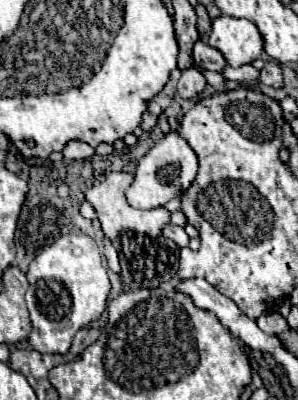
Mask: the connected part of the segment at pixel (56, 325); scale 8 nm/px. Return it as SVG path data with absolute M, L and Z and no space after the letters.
M67 234L49 244L29 264L27 280L29 290L25 300L33 322L29 342L41 354L65 354L75 332L95 322L107 308L109 276L99 246L87 234Z

